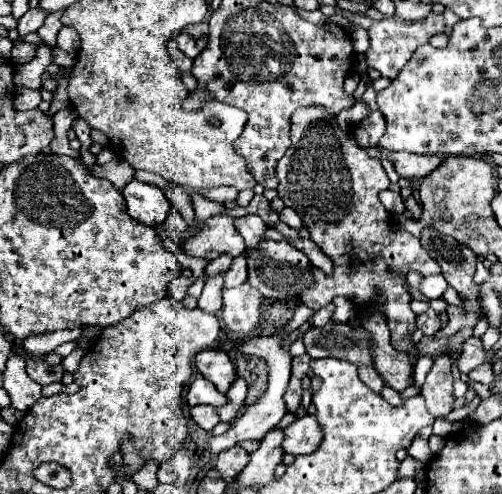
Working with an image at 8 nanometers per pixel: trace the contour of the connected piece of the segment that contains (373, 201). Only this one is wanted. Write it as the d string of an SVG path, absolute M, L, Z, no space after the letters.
M311 105L311 107L299 107L293 113L293 117L291 117L291 147L277 163L275 173L279 179L277 193L283 199L285 207L291 207L301 215L303 223L307 225L309 233L311 233L311 239L335 263L333 277L325 275L319 269L315 271L315 287L313 287L313 291L301 293L301 301L311 309L321 309L327 303L331 303L331 299L335 295L345 295L347 299L351 299L353 303L357 303L363 309L375 307L385 315L385 319L389 323L393 347L413 355L415 347L407 339L409 333L415 329L415 313L409 309L411 295L407 293L407 289L399 281L395 281L391 277L391 273L387 269L393 267L401 275L405 275L409 269L415 269L421 275L435 275L441 271L441 267L437 267L437 261L431 259L431 255L421 247L417 237L409 235L403 229L391 227L391 215L385 211L385 207L381 205L381 201L377 197L379 191L389 187L389 179L387 179L387 173L385 173L381 161L369 157L357 145L355 137L337 125L335 115L331 115L321 105Z

